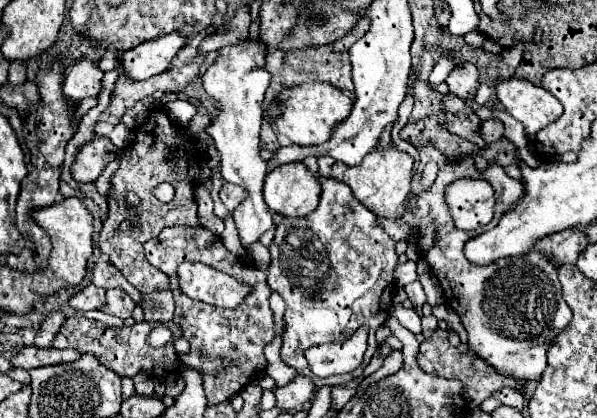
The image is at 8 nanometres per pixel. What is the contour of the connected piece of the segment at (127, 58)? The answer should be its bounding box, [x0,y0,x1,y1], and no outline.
[122,33,186,81]

